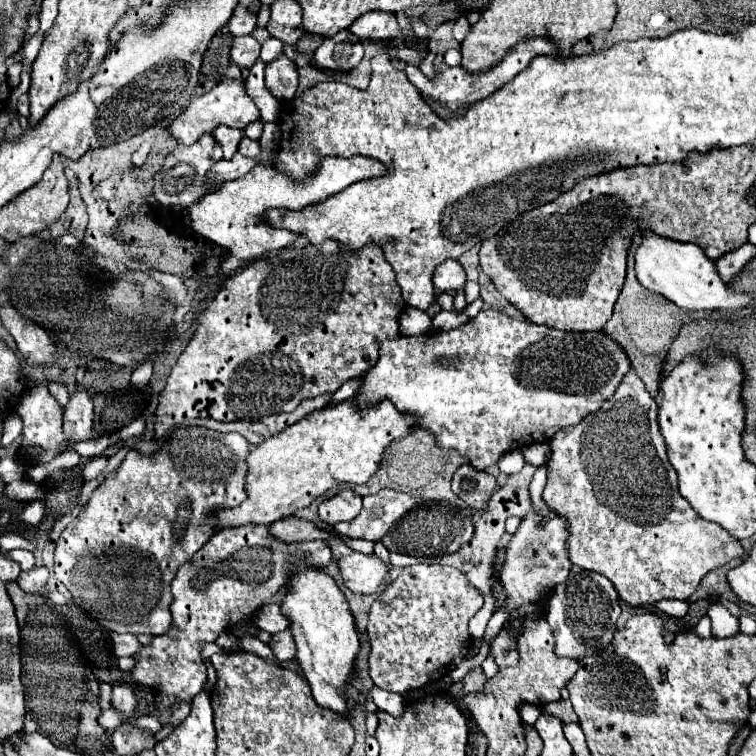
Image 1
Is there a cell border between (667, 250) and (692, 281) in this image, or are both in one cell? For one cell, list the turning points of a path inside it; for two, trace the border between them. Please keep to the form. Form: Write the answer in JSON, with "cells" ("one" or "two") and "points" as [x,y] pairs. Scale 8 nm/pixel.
{"cells":"one","points":[[682,264]]}

